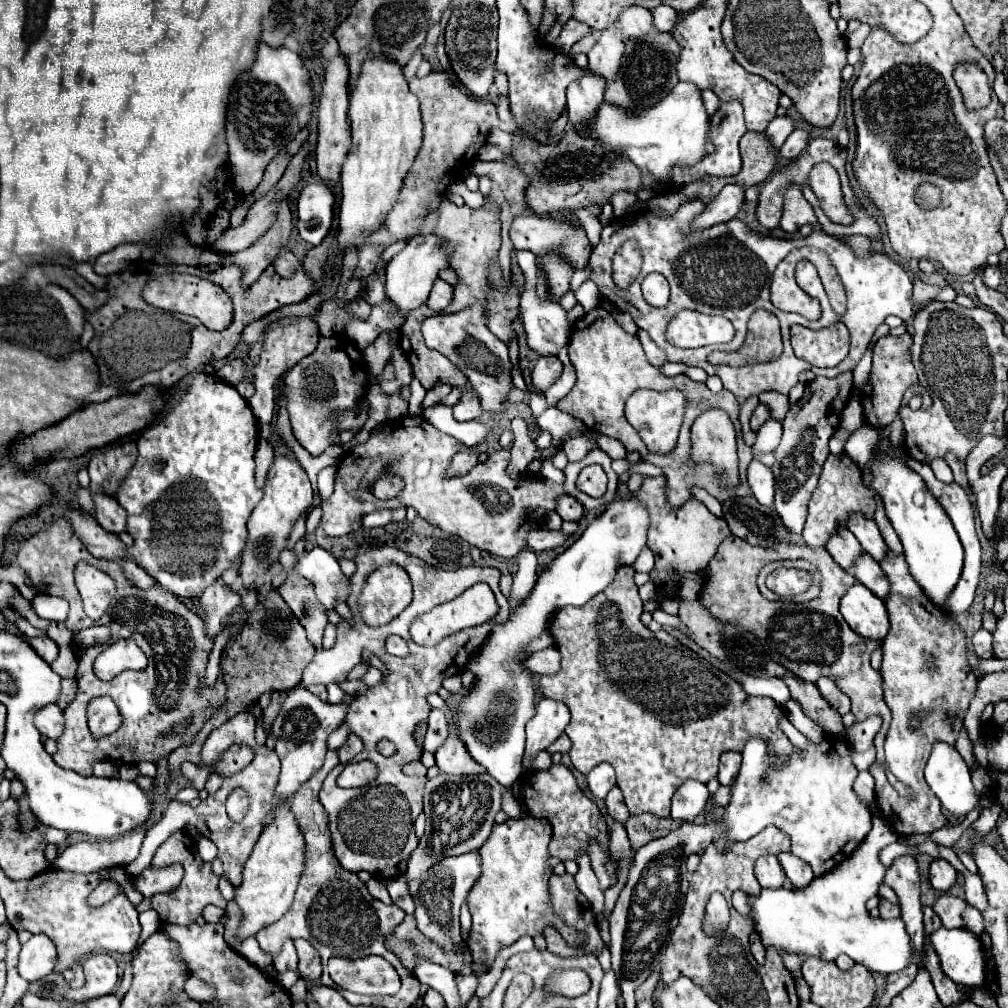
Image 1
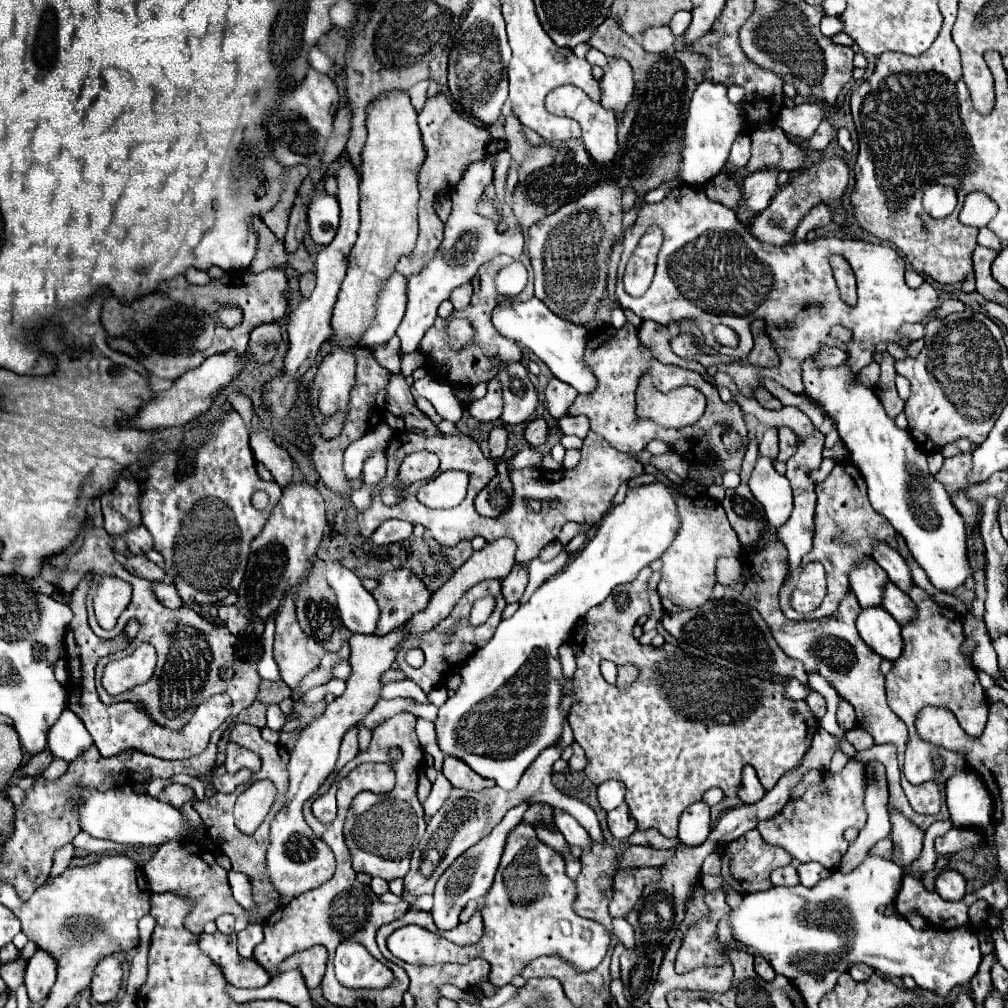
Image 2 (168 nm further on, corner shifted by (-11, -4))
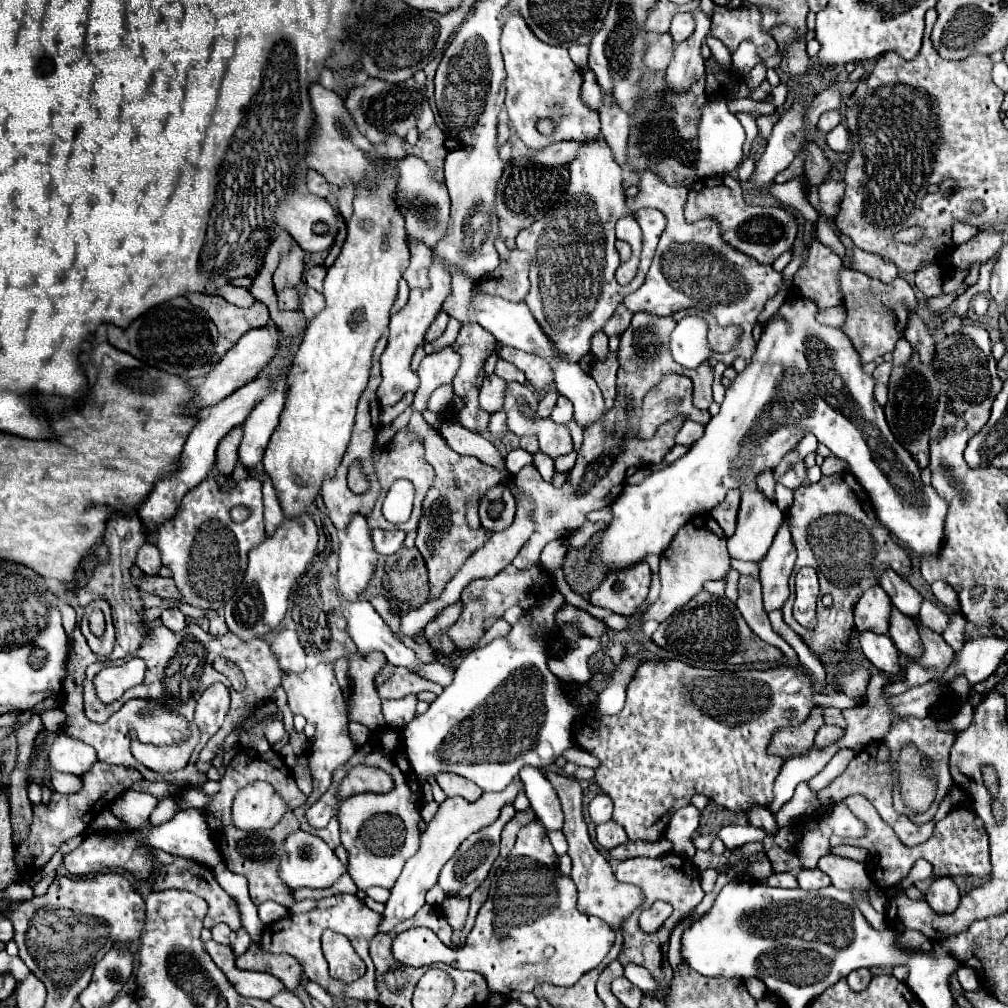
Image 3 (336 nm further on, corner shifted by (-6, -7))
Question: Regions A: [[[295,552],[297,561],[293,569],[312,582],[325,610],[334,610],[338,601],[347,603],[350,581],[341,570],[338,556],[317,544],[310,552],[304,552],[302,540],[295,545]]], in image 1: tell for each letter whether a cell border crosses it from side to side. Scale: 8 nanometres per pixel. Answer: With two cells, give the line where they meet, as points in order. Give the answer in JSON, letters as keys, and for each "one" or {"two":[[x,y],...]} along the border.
{"A":"one"}

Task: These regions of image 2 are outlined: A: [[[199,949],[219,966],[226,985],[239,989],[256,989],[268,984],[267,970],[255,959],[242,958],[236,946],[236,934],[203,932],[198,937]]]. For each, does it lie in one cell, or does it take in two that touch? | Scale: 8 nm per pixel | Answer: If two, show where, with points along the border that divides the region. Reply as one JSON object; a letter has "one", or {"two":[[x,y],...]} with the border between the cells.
{"A":"one"}

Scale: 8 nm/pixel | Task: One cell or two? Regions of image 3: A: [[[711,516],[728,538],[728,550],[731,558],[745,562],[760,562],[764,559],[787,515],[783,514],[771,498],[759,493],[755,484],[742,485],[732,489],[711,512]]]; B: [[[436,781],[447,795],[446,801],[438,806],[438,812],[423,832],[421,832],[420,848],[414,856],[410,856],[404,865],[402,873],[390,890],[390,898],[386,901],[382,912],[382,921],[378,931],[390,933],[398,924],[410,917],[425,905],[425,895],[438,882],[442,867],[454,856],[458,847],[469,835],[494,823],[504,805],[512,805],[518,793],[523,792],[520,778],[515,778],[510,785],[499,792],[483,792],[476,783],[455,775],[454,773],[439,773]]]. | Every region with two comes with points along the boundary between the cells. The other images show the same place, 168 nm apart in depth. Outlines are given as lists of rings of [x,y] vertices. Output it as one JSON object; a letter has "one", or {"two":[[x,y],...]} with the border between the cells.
{"A":{"two":[[739,488],[740,500],[737,508],[735,528],[728,539]]},"B":{"two":[[483,793],[472,801],[468,801],[462,796],[448,797]]}}

